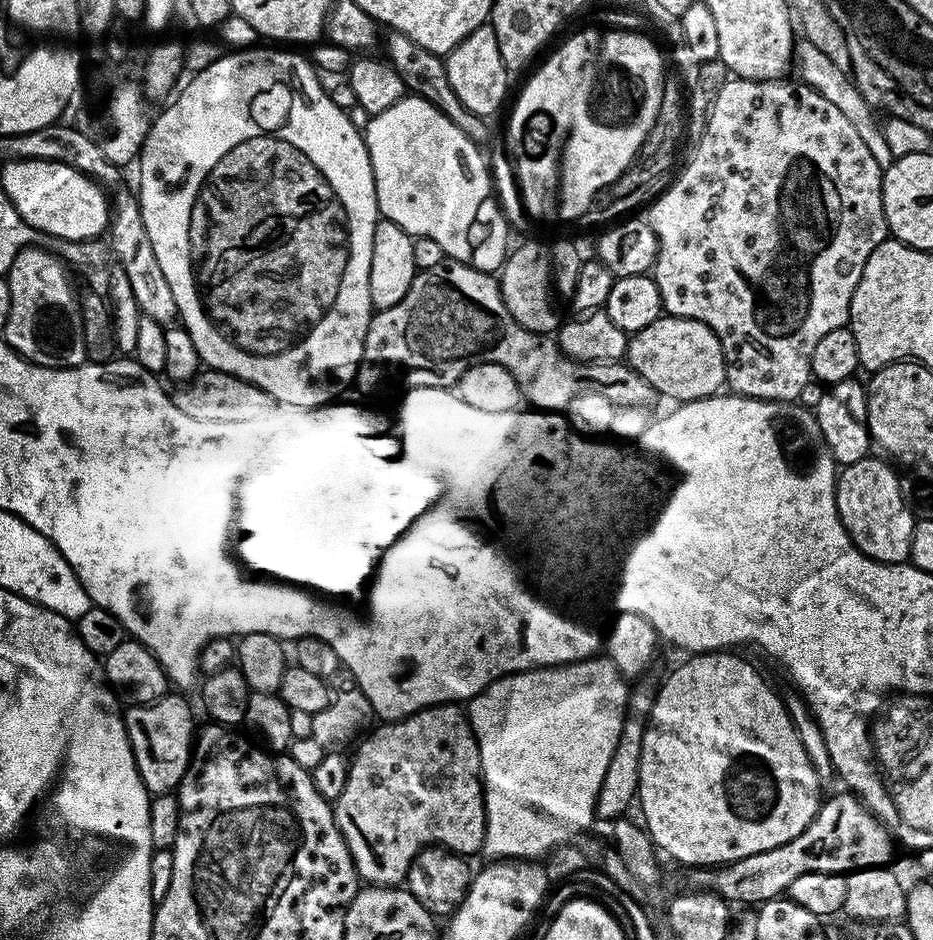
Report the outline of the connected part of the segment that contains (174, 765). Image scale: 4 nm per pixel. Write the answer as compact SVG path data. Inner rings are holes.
M169 694L163 696L160 700L155 700L152 704L146 704L143 706L132 706L127 709L129 712L125 711L123 713L124 725L126 726L126 730L128 731L128 741L130 742L130 746L132 747L132 753L134 754L134 758L137 760L136 765L138 766L138 770L140 771L140 777L142 778L142 782L145 786L148 787L149 793L152 794L168 794L173 790L179 789L180 783L182 782L182 778L186 774L186 770L188 769L189 764L192 763L192 757L194 755L194 733L197 731L198 724L195 724L192 721L192 708L187 704L186 701L183 700L180 696L175 696L175 694ZM148 752L148 756L152 760L144 760L144 755Z

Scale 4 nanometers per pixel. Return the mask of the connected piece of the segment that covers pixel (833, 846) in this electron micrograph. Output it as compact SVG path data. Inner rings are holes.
M843 790L821 803L816 817L798 834L798 838L790 838L782 846L774 846L774 850L762 850L758 854L750 854L741 860L733 860L730 864L708 866L708 889L716 893L724 901L738 904L737 906L759 906L768 900L783 897L788 888L798 878L798 874L830 874L838 872L847 874L858 868L879 868L891 865L892 836L888 833L889 825L881 817L875 816L859 796L851 791Z

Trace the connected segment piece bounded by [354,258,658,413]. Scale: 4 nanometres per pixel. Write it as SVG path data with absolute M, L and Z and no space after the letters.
M445 259L443 264L433 269L417 271L410 290L406 290L406 298L398 302L398 306L379 309L373 315L366 342L364 358L360 362L360 370L356 373L355 387L364 392L376 392L383 380L404 372L408 379L408 388L446 388L451 389L466 374L468 368L475 364L497 364L506 366L520 387L520 395L528 400L533 409L546 412L563 413L583 392L601 392L614 402L617 408L622 406L638 406L651 409L652 403L658 400L658 393L638 370L634 370L626 362L619 360L602 360L594 364L583 364L581 360L569 360L568 355L551 335L526 330L506 310L506 302L500 293L500 281L493 273L483 272L479 267L472 268L460 261Z

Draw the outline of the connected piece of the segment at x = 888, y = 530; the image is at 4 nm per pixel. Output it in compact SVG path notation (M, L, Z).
M869 454L858 462L843 465L836 481L836 505L850 538L867 556L878 562L902 564L912 554L914 512L909 501L904 501L893 465L887 459L875 460L874 456Z

